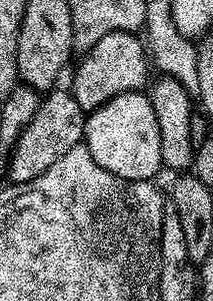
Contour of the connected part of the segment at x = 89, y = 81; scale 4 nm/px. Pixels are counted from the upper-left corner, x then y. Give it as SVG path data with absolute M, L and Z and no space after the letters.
M130 31L105 33L105 37L97 41L97 45L82 52L80 59L83 60L79 64L74 64L75 76L71 79L69 90L85 113L96 111L101 105L105 105L105 101L113 101L113 97L121 93L143 91L148 86L149 54L144 40L138 34Z

